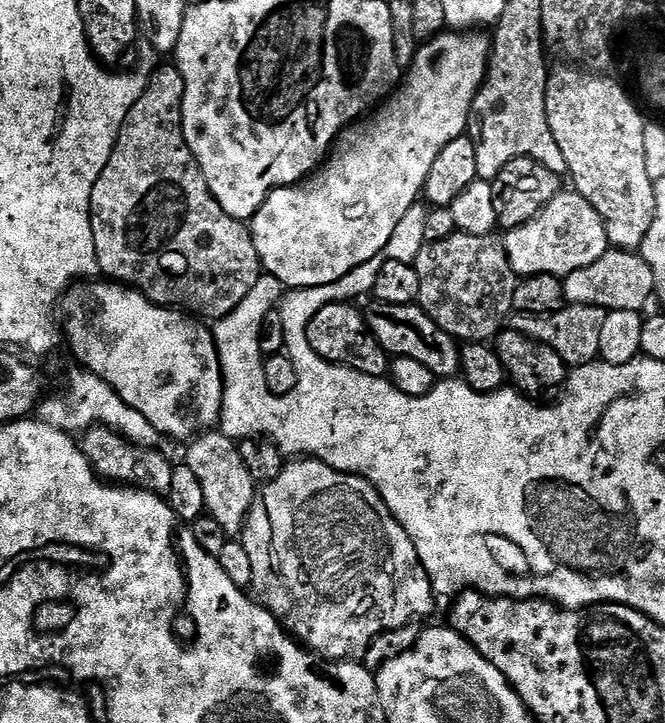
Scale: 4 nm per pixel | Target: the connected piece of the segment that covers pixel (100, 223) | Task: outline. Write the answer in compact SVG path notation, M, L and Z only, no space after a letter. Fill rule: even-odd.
M174 66L157 67L148 78L148 85L142 94L142 98L138 98L138 102L134 102L130 114L126 114L126 122L118 134L116 145L110 154L110 162L106 162L106 170L102 170L98 182L94 182L94 190L92 191L94 250L96 251L96 263L99 271L109 281L131 286L142 293L150 302L161 304L164 308L177 309L204 322L215 322L233 312L238 306L238 302L242 302L242 298L246 298L246 294L250 294L254 282L258 282L258 278L262 275L262 265L258 258L258 250L254 246L251 227L245 221L236 220L230 214L226 214L226 210L222 210L222 206L218 206L214 194L210 194L210 186L206 186L206 178L202 174L190 146L186 146L184 127L182 126L183 101L184 83L180 71Z

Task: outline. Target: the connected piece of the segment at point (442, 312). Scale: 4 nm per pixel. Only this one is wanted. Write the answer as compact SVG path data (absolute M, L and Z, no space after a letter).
M458 230L450 238L442 238L442 242L425 244L418 254L415 266L420 309L434 318L434 322L438 322L438 326L442 326L446 334L450 334L458 342L495 341L506 321L513 315L514 290L518 283L518 277L512 271L510 258L504 249L504 241L499 235L479 236Z

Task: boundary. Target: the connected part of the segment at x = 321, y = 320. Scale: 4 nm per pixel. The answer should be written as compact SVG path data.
M341 302L339 304L327 304L315 309L312 315L307 317L306 338L310 344L310 350L318 354L331 364L340 364L343 368L353 368L362 374L387 377L390 372L390 357L387 350L374 338L374 334L368 325L367 315L355 308L355 303Z

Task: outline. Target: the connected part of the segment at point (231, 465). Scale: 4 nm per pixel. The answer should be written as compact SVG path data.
M209 430L195 437L187 448L186 463L190 470L194 470L202 486L207 515L217 522L228 538L239 537L248 520L252 503L258 498L258 485L242 462L237 441L226 438L219 430Z

